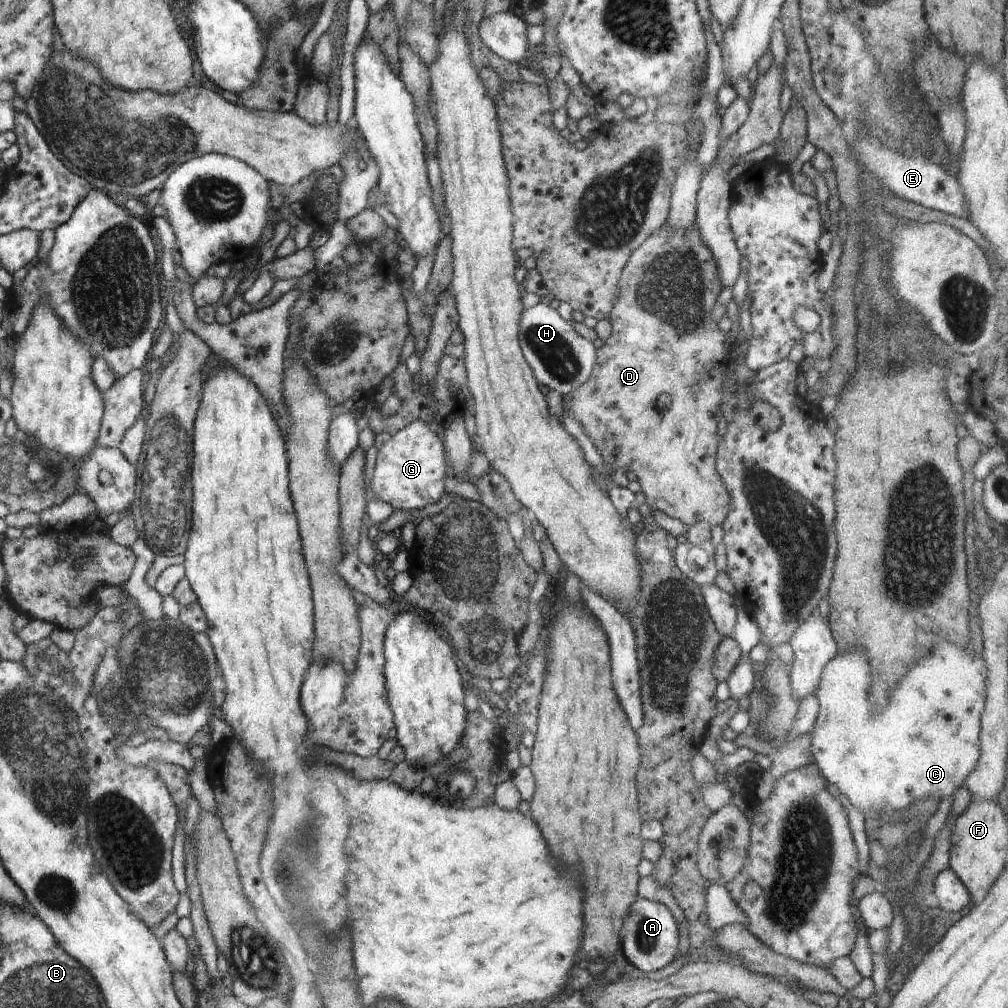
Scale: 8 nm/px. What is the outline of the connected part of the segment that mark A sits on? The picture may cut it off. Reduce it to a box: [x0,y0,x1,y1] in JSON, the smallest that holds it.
[621,898,679,972]

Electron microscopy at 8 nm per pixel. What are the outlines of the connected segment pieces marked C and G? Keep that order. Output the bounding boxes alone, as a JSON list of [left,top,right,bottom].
[[811,641,987,822],[370,418,446,511]]

